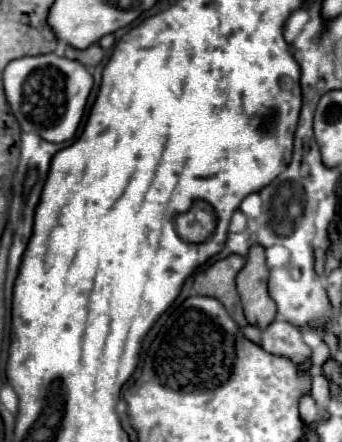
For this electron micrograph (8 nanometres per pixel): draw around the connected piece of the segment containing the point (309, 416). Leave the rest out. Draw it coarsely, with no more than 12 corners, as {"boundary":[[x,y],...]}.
{"boundary":[[312,396],[300,400],[300,414],[306,424],[318,418]]}

